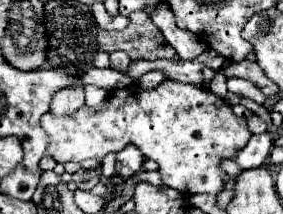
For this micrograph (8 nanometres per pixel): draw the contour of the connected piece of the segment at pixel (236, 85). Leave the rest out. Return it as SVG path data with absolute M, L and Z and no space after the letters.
M229 78L227 80L227 86L229 86L229 92L237 94L237 96L243 96L243 98L251 98L255 100L257 104L263 104L267 98L265 94L249 80L243 80L243 78Z

